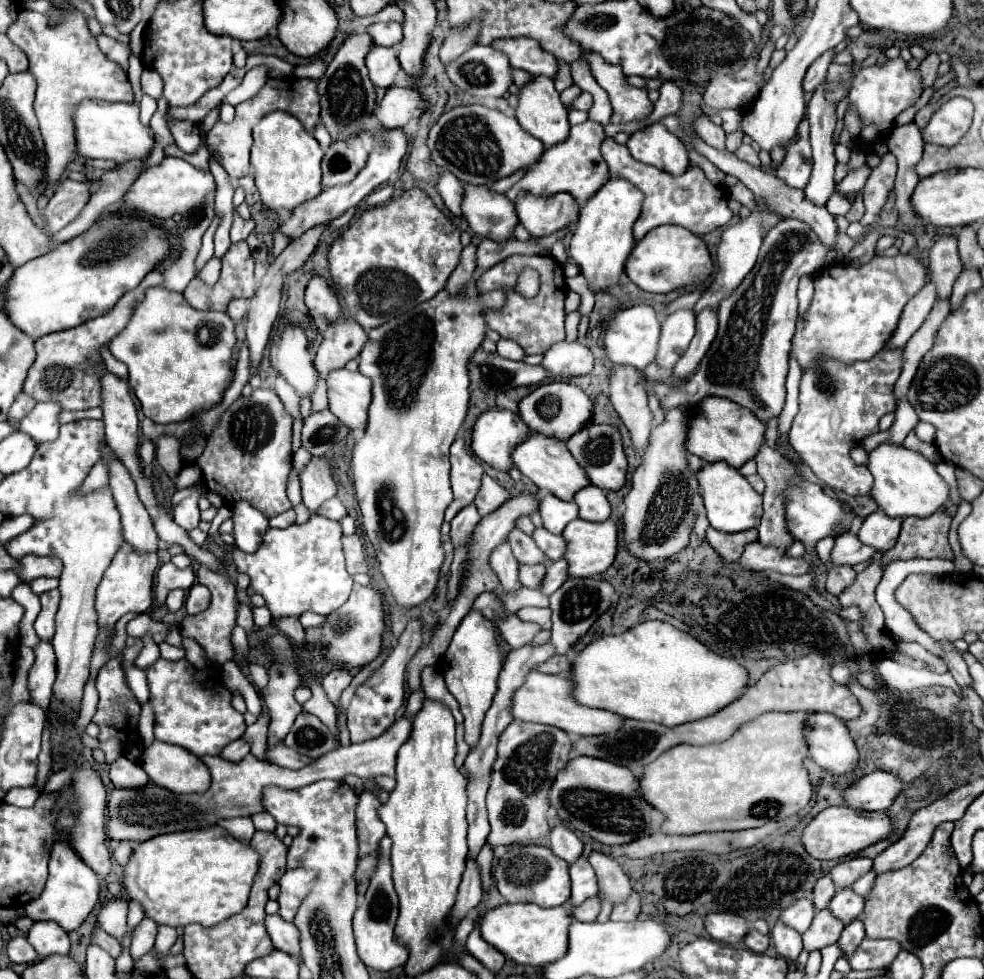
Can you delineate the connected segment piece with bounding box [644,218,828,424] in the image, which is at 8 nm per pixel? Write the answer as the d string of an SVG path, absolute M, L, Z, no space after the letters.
M792 218L780 220L764 238L756 266L718 306L718 334L694 376L690 376L686 384L678 384L678 388L666 384L650 386L644 380L644 390L652 390L660 404L666 400L668 408L698 404L704 396L722 396L748 408L764 424L768 424L770 418L776 418L786 400L784 382L788 374L788 352L798 318L798 280L804 272L820 270L826 252L828 248L820 244L808 224Z

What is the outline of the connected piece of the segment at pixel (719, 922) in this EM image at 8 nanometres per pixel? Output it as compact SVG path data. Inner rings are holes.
M708 914L706 920L706 932L712 936L712 940L716 942L724 942L724 944L738 944L744 940L746 932L750 930L748 922L738 916L738 914Z

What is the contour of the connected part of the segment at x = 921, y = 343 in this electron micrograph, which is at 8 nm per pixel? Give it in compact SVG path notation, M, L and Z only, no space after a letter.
M936 300L930 316L926 318L926 322L920 326L920 330L912 336L912 340L904 346L904 368L902 368L902 374L896 382L896 398L902 398L908 394L908 388L914 380L914 374L918 370L918 364L922 362L922 356L926 356L926 352L930 352L930 348L934 346L934 336L942 324L942 320L950 314L950 308L948 308L948 300Z

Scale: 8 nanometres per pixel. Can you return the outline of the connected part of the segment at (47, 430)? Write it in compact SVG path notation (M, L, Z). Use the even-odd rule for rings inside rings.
M52 400L38 402L34 410L20 420L20 432L32 436L38 444L46 440L54 440L60 428L60 420L58 420L60 412L62 408L58 408L58 404L54 404Z

